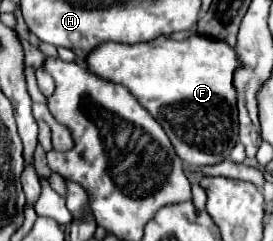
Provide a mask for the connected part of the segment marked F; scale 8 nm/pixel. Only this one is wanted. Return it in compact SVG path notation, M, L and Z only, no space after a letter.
M193 30L133 46L109 42L87 58L87 66L97 76L129 88L139 104L163 126L187 166L219 164L229 158L239 132L233 76L241 62L227 42L205 38Z

